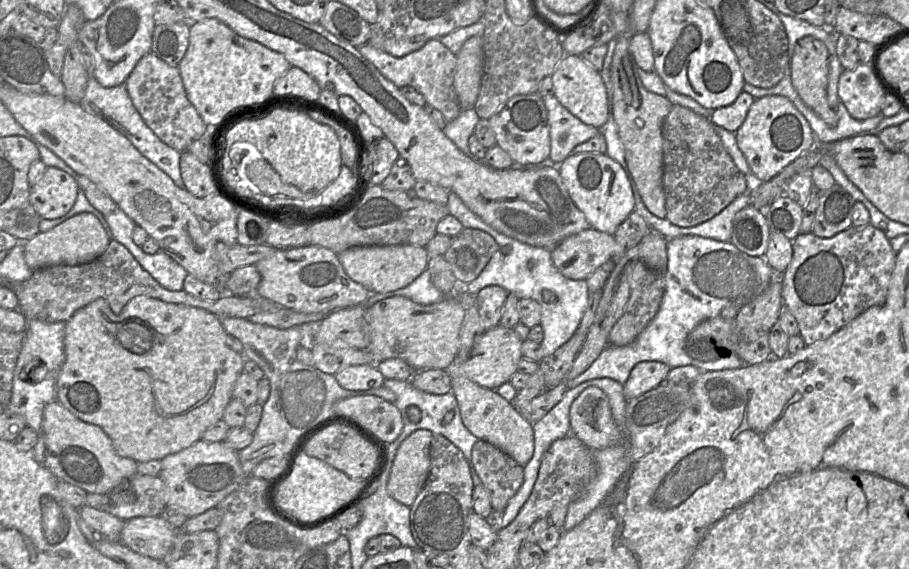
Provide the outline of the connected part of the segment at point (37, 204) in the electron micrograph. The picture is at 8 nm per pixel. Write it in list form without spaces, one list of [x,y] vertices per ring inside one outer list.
[[[47,167],[43,176],[30,187],[29,203],[34,207],[41,219],[57,219],[65,215],[73,207],[80,187],[76,179],[56,167]]]

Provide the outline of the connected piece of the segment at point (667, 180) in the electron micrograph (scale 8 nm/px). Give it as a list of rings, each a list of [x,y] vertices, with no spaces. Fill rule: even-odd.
[[[672,105],[662,124],[663,189],[666,218],[675,226],[695,227],[719,214],[752,186],[735,165],[709,118]]]

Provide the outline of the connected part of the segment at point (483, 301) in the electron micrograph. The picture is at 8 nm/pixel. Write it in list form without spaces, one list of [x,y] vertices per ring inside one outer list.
[[[487,286],[476,295],[478,314],[485,330],[500,325],[508,292],[500,286]]]

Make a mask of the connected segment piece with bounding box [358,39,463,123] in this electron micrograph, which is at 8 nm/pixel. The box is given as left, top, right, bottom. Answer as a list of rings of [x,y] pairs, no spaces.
[[[431,39],[420,49],[402,57],[394,57],[369,44],[359,46],[358,49],[364,58],[397,87],[410,86],[422,94],[428,106],[442,113],[446,123],[453,121],[462,112],[463,109],[459,104],[453,84],[456,55],[445,47],[439,39]]]

